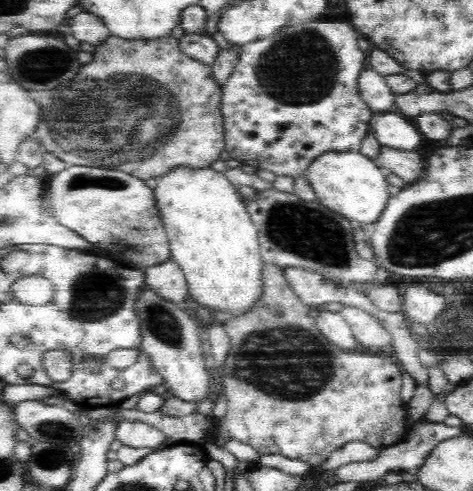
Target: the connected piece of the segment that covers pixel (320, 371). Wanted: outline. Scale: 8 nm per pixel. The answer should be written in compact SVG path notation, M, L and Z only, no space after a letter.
M263 263L262 278L264 286L262 286L260 300L248 312L244 312L242 315L238 314L235 318L224 322L223 325L230 337L230 350L228 350L228 356L226 356L224 366L222 366L222 385L224 386L224 394L226 395L228 406L226 415L223 418L217 419L220 435L249 444L258 455L280 454L286 458L304 461L310 465L312 470L326 463L336 450L343 448L343 445L352 442L352 440L365 442L373 446L374 449L378 449L378 451L385 450L388 446L394 446L394 444L400 444L400 442L406 442L410 429L407 425L407 404L400 397L403 372L391 354L383 357L381 354L376 354L373 350L343 349L336 346L336 344L332 344L332 341L328 340L316 328L315 318L309 315L311 307L303 303L290 288L282 267Z

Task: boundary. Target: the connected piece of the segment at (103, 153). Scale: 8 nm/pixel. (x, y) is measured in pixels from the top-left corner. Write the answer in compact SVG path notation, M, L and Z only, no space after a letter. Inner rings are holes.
M172 34L150 40L126 40L110 35L105 42L96 45L93 55L94 59L88 64L83 64L76 76L73 76L68 82L60 84L58 88L52 91L50 96L46 96L46 98L42 96L42 98L35 100L39 104L42 114L34 134L43 150L46 148L47 152L51 152L58 159L64 160L67 165L100 167L100 164L104 164L104 166L114 170L132 172L131 175L140 176L140 180L157 179L164 176L170 168L176 168L180 164L190 165L191 168L204 168L204 166L209 166L210 162L218 160L218 154L225 149L224 121L221 111L223 85L214 79L211 65L204 64L196 58L186 57L179 49L179 40L172 37Z

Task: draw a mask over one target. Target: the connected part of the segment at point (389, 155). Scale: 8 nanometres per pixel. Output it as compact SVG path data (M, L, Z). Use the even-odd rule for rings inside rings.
M381 146L380 156L376 160L378 166L383 167L386 172L392 172L402 178L407 185L420 180L422 174L422 158L416 151L398 150L397 148L386 148Z

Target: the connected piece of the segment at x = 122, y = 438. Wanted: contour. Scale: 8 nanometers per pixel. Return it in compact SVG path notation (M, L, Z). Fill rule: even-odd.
M122 420L117 427L117 439L128 447L159 447L167 436L144 422Z

